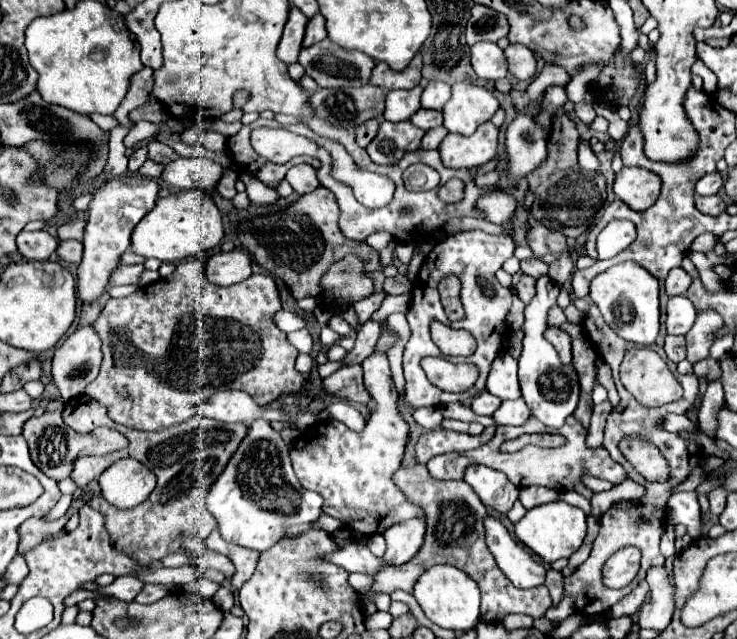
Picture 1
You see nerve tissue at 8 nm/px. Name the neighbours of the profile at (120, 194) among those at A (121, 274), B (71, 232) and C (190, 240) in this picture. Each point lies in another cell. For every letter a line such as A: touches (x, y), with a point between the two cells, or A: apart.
A: touches (112, 274)
B: touches (84, 229)
C: touches (140, 220)

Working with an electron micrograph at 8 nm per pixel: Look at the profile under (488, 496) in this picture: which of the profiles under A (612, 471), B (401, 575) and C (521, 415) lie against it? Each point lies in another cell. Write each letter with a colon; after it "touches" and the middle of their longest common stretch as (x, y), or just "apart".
A: touches (492, 468)
B: touches (475, 493)
C: apart

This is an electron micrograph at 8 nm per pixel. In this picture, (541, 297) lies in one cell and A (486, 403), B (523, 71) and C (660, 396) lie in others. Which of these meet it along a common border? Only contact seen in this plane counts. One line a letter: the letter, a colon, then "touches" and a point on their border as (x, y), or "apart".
A: apart
B: apart
C: apart

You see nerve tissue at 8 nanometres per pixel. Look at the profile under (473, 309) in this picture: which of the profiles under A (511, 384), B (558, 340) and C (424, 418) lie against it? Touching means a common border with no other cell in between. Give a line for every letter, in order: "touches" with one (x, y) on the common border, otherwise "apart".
A: touches (489, 369)
B: apart
C: touches (426, 407)

